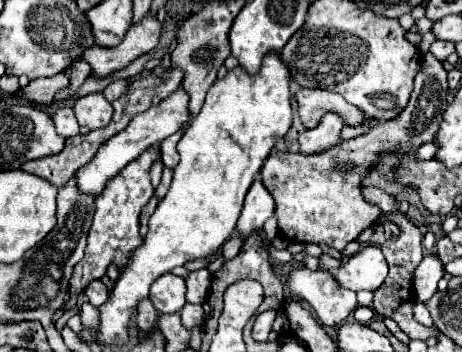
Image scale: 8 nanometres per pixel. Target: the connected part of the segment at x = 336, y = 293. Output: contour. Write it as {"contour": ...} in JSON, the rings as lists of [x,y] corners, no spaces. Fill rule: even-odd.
{"contour":[[[298,267],[288,273],[286,287],[292,295],[306,301],[318,315],[322,325],[342,325],[346,317],[356,309],[356,291],[338,287],[328,271],[310,271]]]}

